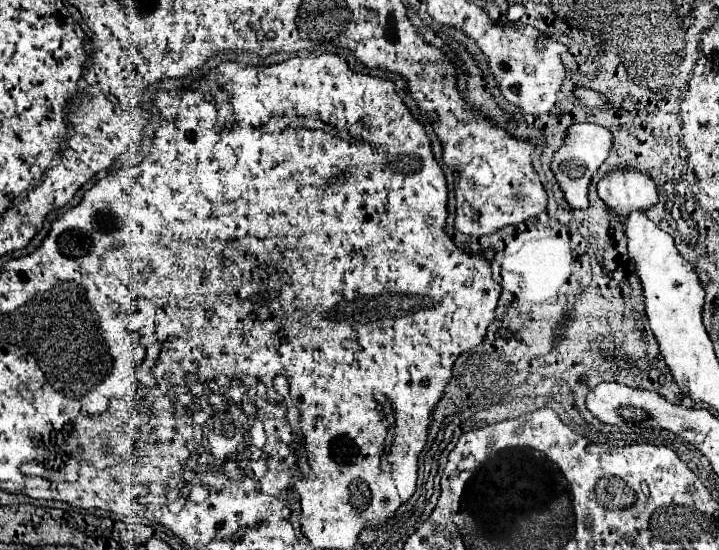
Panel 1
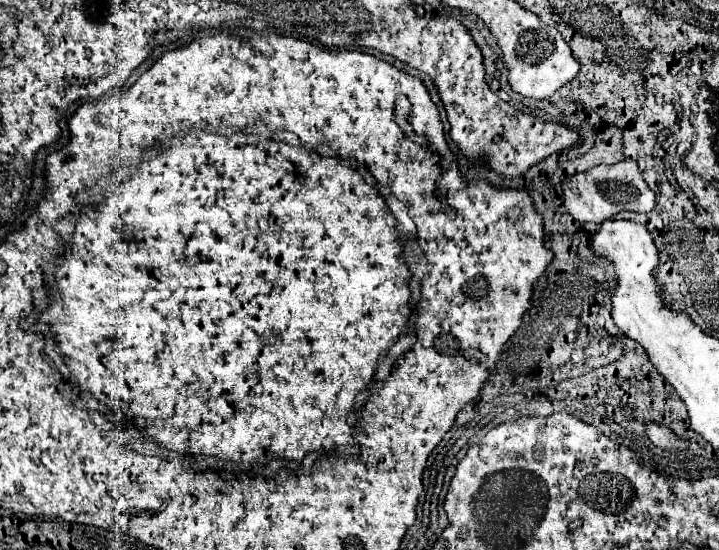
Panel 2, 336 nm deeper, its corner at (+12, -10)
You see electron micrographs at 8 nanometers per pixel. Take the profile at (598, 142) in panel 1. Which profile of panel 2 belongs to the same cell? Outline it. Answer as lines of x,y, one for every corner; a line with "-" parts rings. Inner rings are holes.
624,160
612,166
596,166
588,172
576,174
570,180
564,182
564,196
566,196
566,208
578,222
604,222
610,220
620,210
632,210
632,212
650,212
656,206
656,194
648,188
648,184
642,178
642,172
638,170
638,164
632,160

